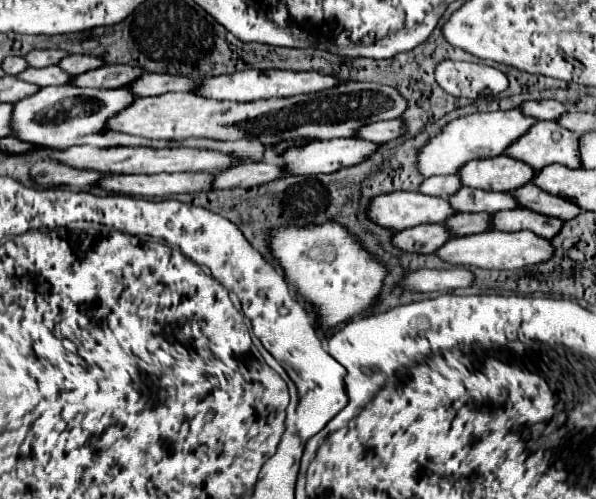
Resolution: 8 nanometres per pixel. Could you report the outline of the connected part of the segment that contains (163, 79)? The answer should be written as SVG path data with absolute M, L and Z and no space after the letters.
M145 74L129 84L129 90L135 96L157 96L165 92L191 92L197 84L185 76L171 74Z

